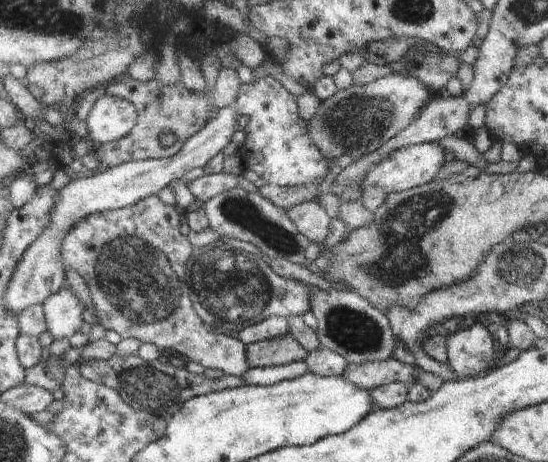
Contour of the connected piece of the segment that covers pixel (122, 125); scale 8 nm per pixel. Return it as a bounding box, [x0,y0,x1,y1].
[85,93,139,143]

